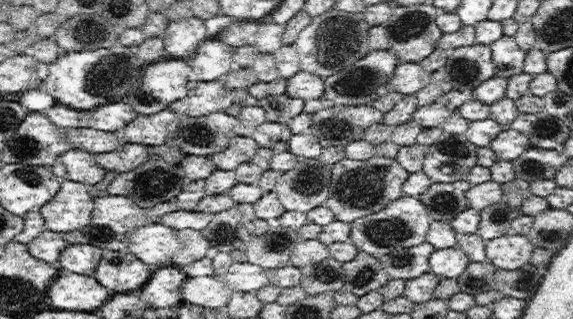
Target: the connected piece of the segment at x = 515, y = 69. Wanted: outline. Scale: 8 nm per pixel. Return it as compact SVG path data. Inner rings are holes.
M503 35L491 43L491 58L495 76L508 79L523 72L526 52L517 44L515 36Z

